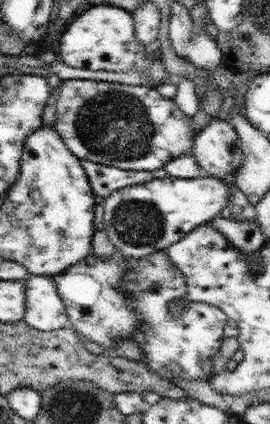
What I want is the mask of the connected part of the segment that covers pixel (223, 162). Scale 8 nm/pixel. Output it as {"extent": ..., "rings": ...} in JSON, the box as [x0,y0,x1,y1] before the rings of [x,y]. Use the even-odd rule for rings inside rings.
{"extent":[193,118,243,178],"rings":[[[213,118],[205,128],[196,133],[194,138],[193,153],[198,166],[203,173],[214,177],[223,178],[227,175],[235,176],[237,170],[243,166],[243,151],[239,144],[239,137],[234,126],[225,119]]]}

